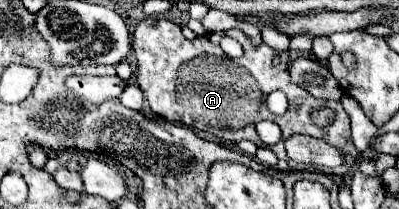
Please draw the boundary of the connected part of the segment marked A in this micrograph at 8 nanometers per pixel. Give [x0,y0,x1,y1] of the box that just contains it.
[131,17,355,153]

